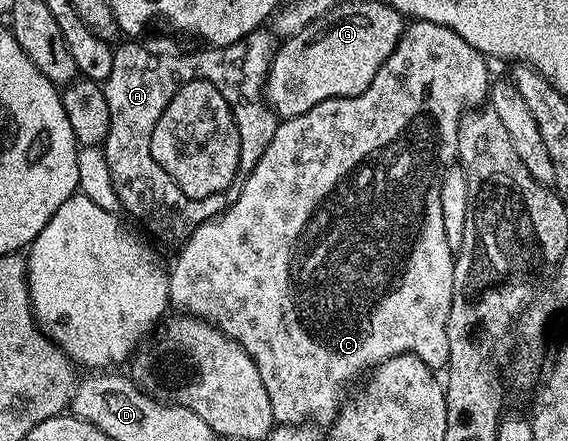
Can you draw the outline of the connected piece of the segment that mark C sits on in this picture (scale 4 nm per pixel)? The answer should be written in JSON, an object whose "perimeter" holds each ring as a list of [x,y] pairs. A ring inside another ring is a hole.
{"perimeter":[[[419,22],[420,33],[414,39],[401,36],[392,56],[386,63],[388,67],[400,67],[400,53],[402,57],[412,57],[412,91],[414,91],[414,109],[402,129],[396,131],[396,111],[390,111],[390,125],[380,131],[372,131],[366,135],[354,133],[352,119],[344,117],[344,109],[352,109],[354,101],[352,97],[345,99],[331,99],[322,101],[322,105],[314,105],[306,113],[302,113],[293,119],[286,119],[276,124],[276,132],[270,140],[270,146],[266,153],[262,153],[262,161],[254,165],[254,169],[247,172],[244,184],[239,184],[240,192],[236,200],[231,200],[230,205],[225,206],[222,214],[215,219],[208,219],[201,227],[194,229],[194,233],[179,248],[180,256],[176,264],[171,264],[168,273],[168,302],[177,312],[196,316],[198,319],[207,319],[215,325],[219,331],[226,333],[238,345],[250,353],[254,365],[258,365],[258,373],[262,373],[262,385],[266,385],[266,393],[270,393],[270,405],[272,406],[272,418],[280,425],[304,425],[309,421],[320,421],[324,418],[331,420],[341,406],[340,394],[347,383],[352,383],[356,378],[367,376],[378,365],[382,365],[387,359],[399,355],[417,355],[426,365],[433,369],[447,368],[450,357],[450,341],[446,341],[446,325],[450,317],[450,305],[454,297],[454,265],[456,260],[454,252],[450,249],[450,241],[446,241],[446,228],[442,220],[442,197],[439,180],[427,181],[428,175],[442,177],[448,168],[457,160],[458,129],[461,117],[469,110],[473,110],[490,93],[490,78],[488,79],[487,58],[480,51],[467,44],[458,33],[436,22]],[[364,151],[370,151],[366,157],[366,171],[348,171]]]}

